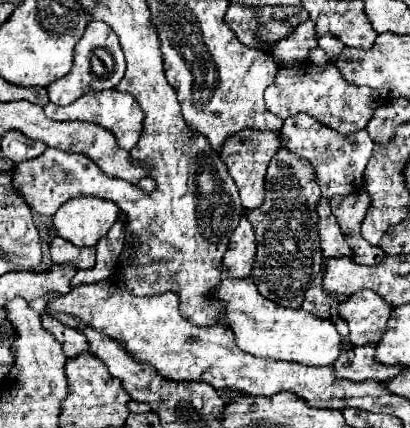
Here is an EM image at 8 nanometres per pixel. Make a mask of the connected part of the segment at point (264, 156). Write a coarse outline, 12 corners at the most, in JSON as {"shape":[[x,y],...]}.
{"shape":[[244,129],[231,134],[221,158],[243,208],[263,202],[265,170],[277,134]]}

